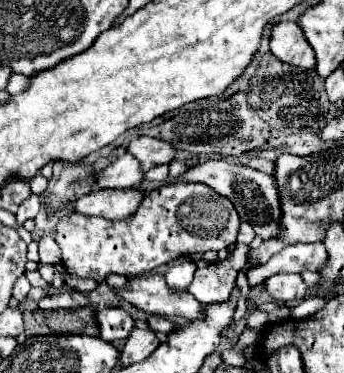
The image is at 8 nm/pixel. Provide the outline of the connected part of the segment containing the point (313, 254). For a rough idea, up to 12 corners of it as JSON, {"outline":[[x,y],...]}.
{"outline":[[323,243],[287,245],[265,265],[245,271],[251,287],[275,273],[321,269]]}

